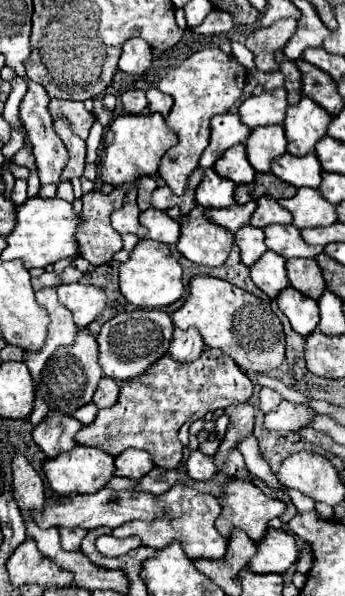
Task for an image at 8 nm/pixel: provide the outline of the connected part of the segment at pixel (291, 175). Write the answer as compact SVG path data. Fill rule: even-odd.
M311 152L311 156L291 156L291 154L283 154L279 160L273 162L273 170L271 170L277 178L281 178L287 184L293 184L295 188L319 188L321 184L321 174L323 168L315 156L315 152Z

